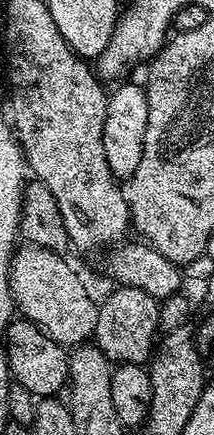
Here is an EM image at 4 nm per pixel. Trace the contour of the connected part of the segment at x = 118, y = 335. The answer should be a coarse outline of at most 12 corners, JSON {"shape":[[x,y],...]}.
{"shape":[[116,285],[93,335],[112,364],[153,355],[160,303]]}

